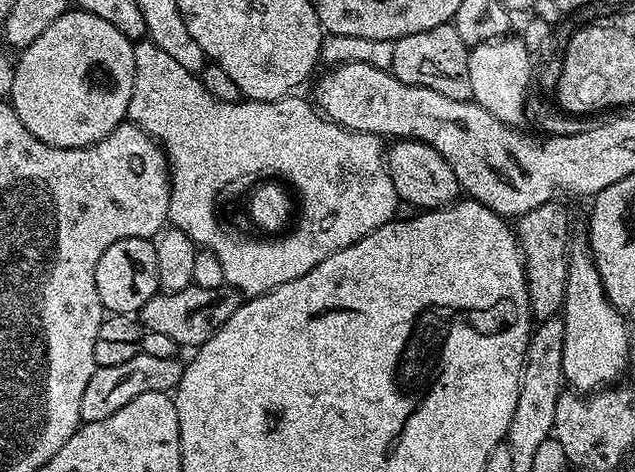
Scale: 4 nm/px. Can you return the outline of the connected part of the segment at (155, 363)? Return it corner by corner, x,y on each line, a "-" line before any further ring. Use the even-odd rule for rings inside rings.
141,351
135,358
123,362
120,366
103,366
91,374
91,382
87,382
87,390
83,390
83,402
79,404
79,414
86,424
99,422
103,418
111,418
115,410
127,406
139,394
148,392
168,392
172,393
176,389
177,383
181,380
181,375
185,369
185,364
180,359
171,358
151,358
151,354

